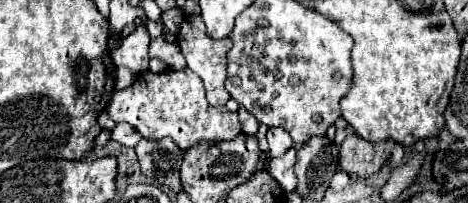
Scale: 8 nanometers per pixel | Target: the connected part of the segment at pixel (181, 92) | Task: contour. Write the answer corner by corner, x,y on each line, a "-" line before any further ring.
165,69
157,75
143,71
131,87
113,93
107,113
115,123
131,123
143,139
157,141
171,137
183,151
199,141
231,141
241,133
237,113
227,111
227,107
211,107
205,99
205,87
201,79
191,69

